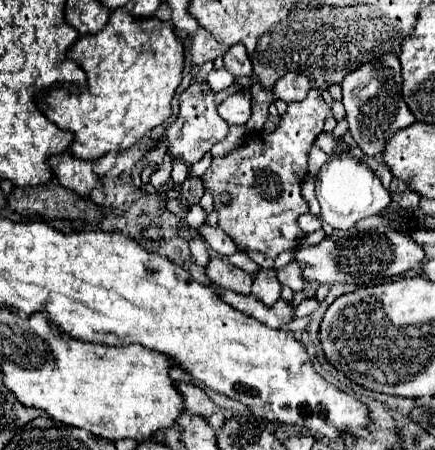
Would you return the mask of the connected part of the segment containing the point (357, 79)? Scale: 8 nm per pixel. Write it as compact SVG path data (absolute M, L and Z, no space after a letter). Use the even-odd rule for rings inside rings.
M395 54L381 56L379 60L373 60L357 68L353 74L347 74L341 82L341 88L343 88L341 102L347 112L345 120L349 122L349 130L355 142L367 156L381 154L397 130L407 128L409 124L415 122L413 112L401 98L401 62Z

